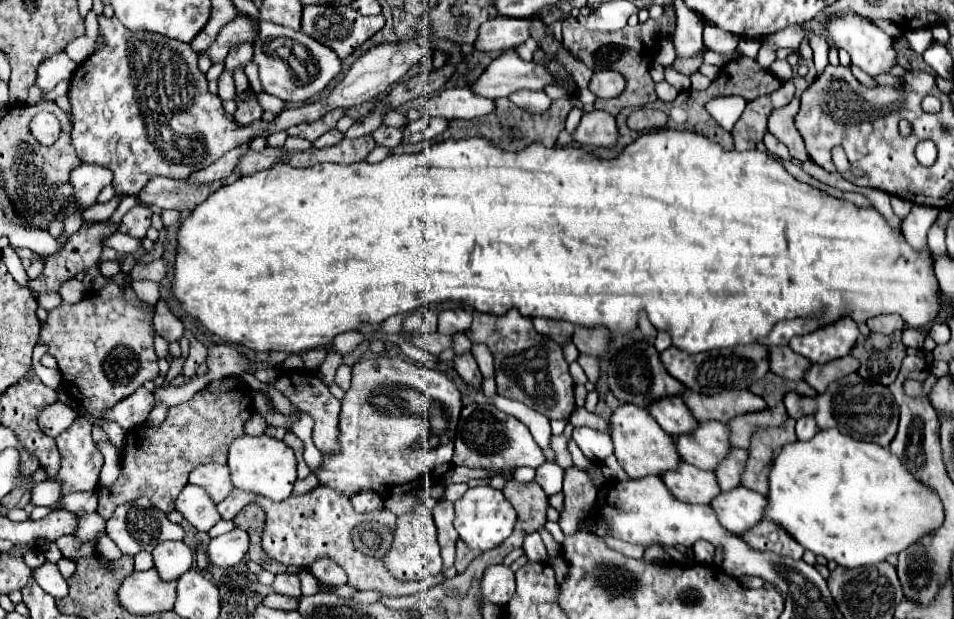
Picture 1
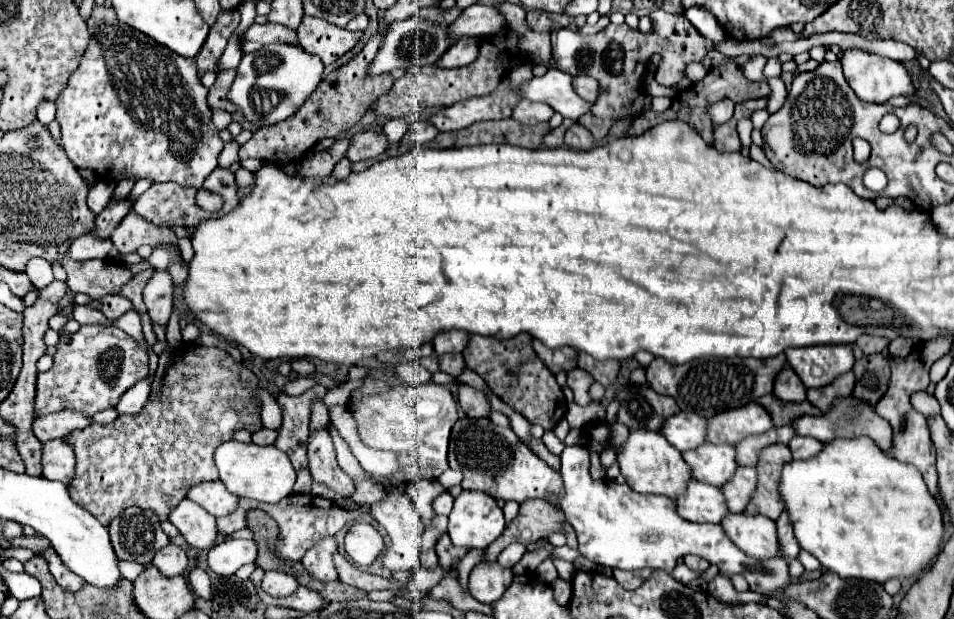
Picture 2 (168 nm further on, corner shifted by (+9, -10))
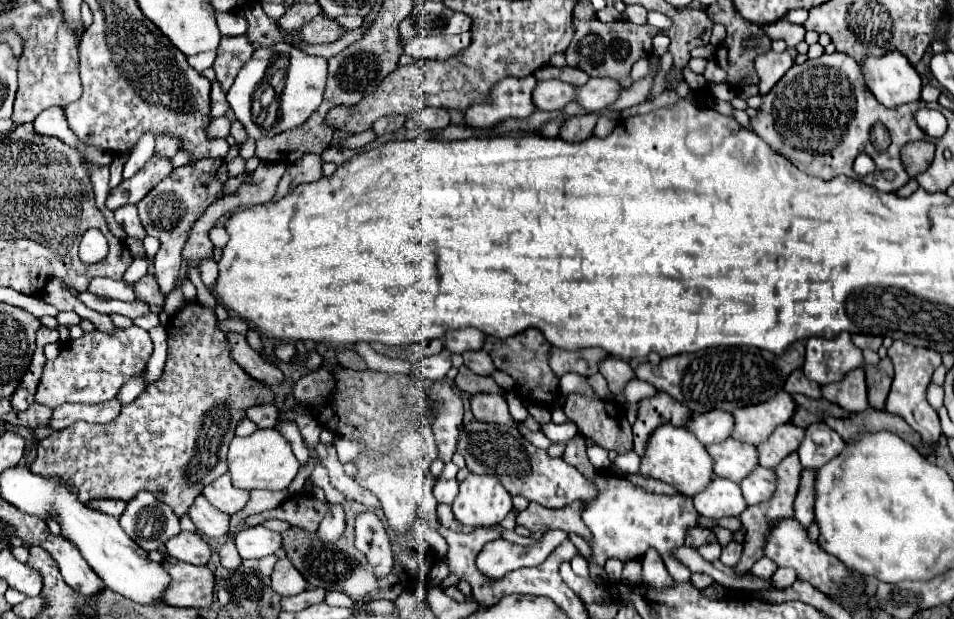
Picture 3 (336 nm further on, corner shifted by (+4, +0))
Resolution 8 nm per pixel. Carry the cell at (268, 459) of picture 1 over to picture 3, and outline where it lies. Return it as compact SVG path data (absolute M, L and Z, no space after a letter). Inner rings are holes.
M274 428L270 430L256 430L254 434L242 438L234 436L228 450L228 472L232 476L232 484L236 488L254 490L254 488L266 488L266 490L286 490L294 476L300 470L300 462L296 460L290 442Z

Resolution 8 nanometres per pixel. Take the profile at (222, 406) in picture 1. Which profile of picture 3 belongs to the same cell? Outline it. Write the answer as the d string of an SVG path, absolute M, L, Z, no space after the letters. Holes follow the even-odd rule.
M198 302L186 304L168 326L168 360L158 382L130 404L122 406L118 418L106 424L76 422L64 430L52 432L40 440L38 456L30 470L40 476L58 476L78 488L78 498L90 502L96 498L118 498L128 502L140 490L152 492L160 502L166 502L176 516L184 516L202 492L202 488L220 478L226 468L228 444L234 438L236 424L246 416L246 408L256 404L274 404L272 390L248 376L230 356L230 342L216 326L216 314Z

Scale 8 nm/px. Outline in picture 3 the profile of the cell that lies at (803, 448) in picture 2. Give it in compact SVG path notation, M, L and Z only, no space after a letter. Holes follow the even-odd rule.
M824 422L810 424L806 428L806 436L798 446L800 462L804 468L820 468L834 456L842 452L846 442Z

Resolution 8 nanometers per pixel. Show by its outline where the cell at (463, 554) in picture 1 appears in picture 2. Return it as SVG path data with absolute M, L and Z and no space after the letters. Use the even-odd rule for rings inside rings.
M443 534L443 536L437 540L437 544L435 544L435 552L437 552L437 556L439 556L439 564L445 568L445 572L449 572L451 566L467 554L465 548L457 548L457 546L453 546L447 534Z

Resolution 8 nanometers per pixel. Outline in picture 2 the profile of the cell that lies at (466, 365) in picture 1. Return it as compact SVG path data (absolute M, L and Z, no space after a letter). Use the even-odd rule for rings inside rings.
M467 384L459 386L459 406L467 418L485 418L491 412L487 396Z

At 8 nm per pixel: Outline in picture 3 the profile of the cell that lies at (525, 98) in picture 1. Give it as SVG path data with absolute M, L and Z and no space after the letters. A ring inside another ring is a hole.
M546 80L538 82L532 100L536 110L562 110L564 104L574 100L574 86L562 80Z

